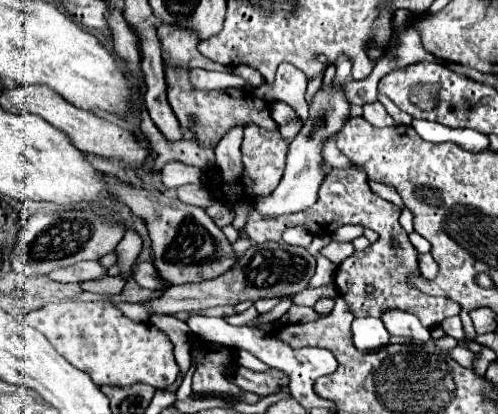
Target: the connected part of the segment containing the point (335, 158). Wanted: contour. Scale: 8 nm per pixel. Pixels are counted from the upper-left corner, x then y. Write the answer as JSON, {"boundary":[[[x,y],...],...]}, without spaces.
{"boundary":[[[333,136],[322,145],[322,155],[326,162],[328,162],[332,167],[339,169],[349,169],[352,165],[351,161],[342,154],[336,147],[336,137]]]}

